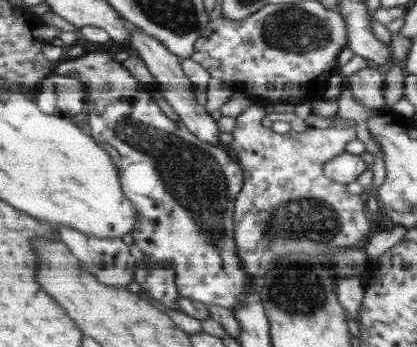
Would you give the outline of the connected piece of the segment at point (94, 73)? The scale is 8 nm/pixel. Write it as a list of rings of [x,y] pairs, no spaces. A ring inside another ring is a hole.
[[[104,51],[95,52],[85,52],[82,56],[78,58],[69,59],[64,57],[59,61],[57,67],[58,75],[64,77],[73,77],[74,79],[79,79],[85,83],[87,87],[87,105],[85,109],[90,109],[88,114],[89,125],[91,127],[90,133],[93,138],[99,143],[108,143],[112,145],[116,151],[120,154],[119,165],[119,175],[120,182],[123,191],[125,192],[126,199],[130,200],[130,203],[134,203],[134,209],[138,212],[137,227],[134,228],[132,232],[132,237],[134,238],[134,245],[140,248],[140,251],[144,253],[145,257],[150,259],[156,259],[156,262],[162,262],[168,266],[174,268],[176,272],[175,283],[177,287],[177,292],[180,296],[188,297],[190,299],[196,299],[200,303],[208,305],[220,305],[228,309],[234,309],[239,303],[239,297],[247,291],[249,277],[244,271],[242,271],[242,265],[240,265],[240,258],[238,257],[238,252],[236,251],[236,245],[234,245],[234,222],[233,216],[235,211],[235,200],[236,196],[241,192],[243,186],[244,173],[240,169],[239,163],[230,154],[229,150],[219,148],[218,146],[213,146],[212,144],[206,143],[201,139],[198,139],[197,135],[189,130],[180,120],[172,121],[168,119],[160,107],[156,105],[156,101],[152,101],[152,97],[146,93],[146,91],[140,91],[136,89],[134,85],[134,77],[130,75],[128,69],[122,67],[122,61],[112,60],[112,55]]]

